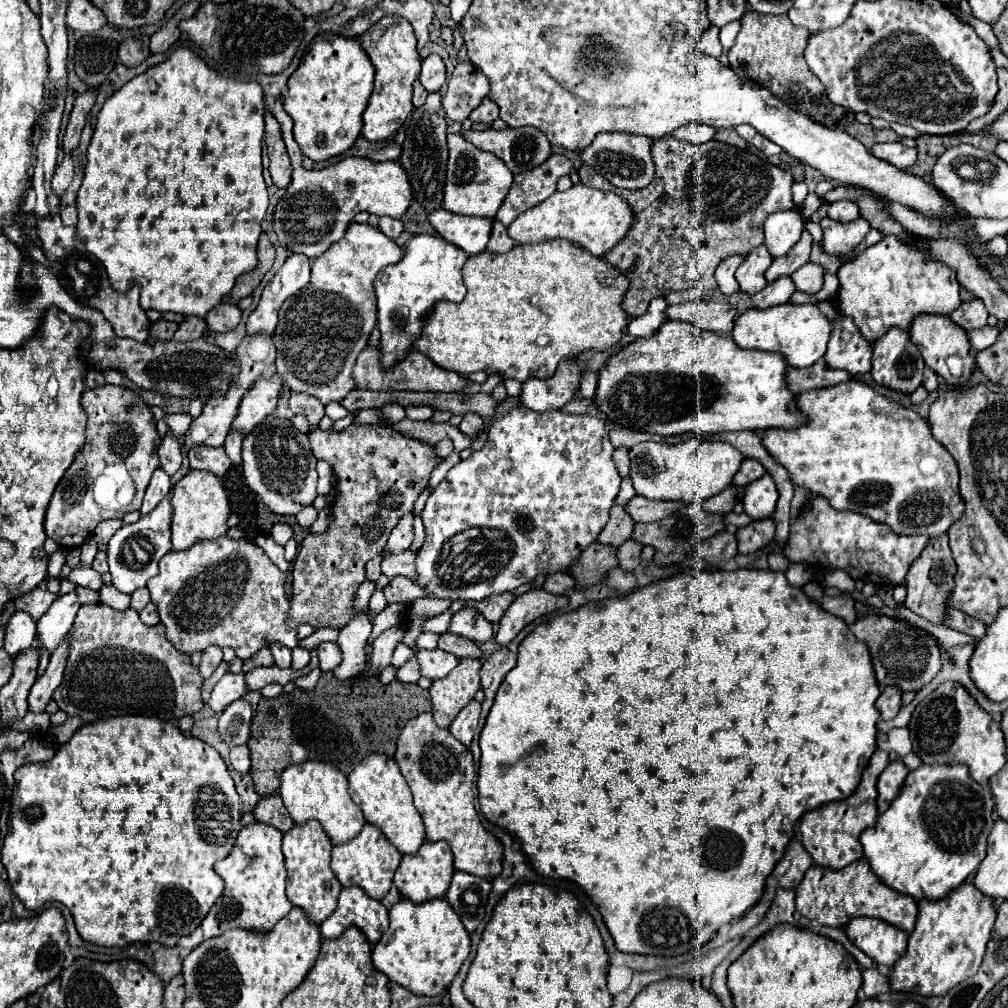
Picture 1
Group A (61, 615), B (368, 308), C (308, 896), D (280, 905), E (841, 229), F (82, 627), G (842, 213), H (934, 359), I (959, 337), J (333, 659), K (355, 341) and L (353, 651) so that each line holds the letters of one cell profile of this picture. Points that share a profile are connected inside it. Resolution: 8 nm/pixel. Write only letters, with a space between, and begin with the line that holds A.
A
B K
C
D
E
F
G
H I
J
L

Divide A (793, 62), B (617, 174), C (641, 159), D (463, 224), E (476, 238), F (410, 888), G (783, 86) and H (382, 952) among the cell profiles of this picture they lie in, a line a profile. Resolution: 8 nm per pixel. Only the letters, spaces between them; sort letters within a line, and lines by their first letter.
A G
B C
D E
F
H

